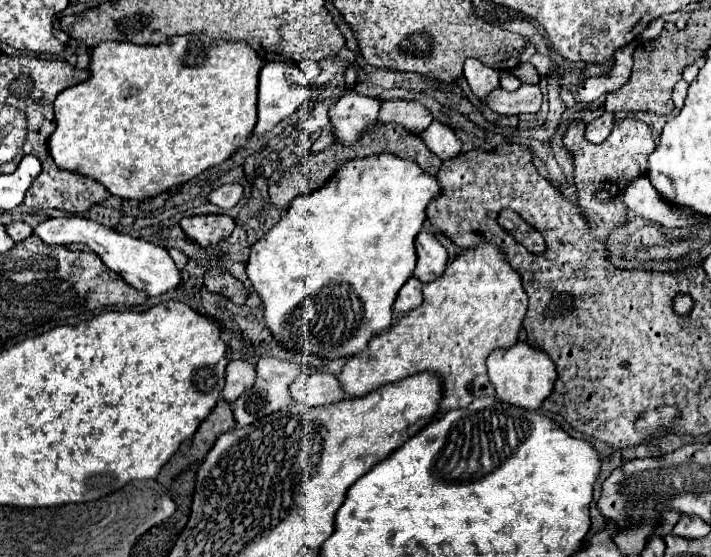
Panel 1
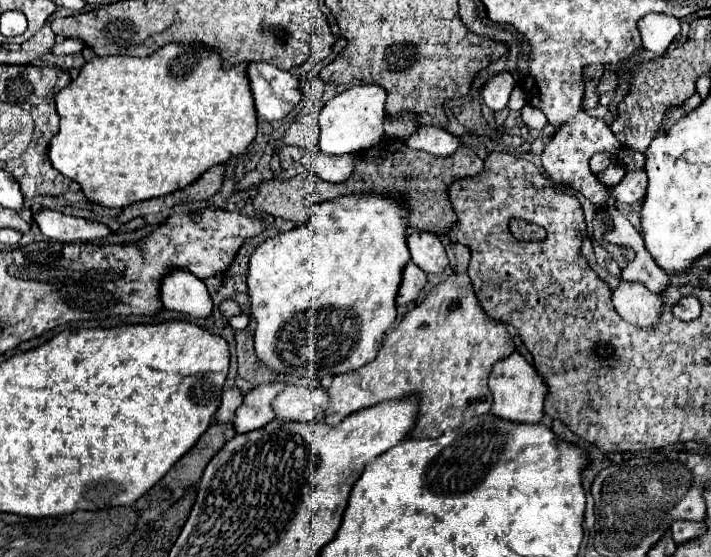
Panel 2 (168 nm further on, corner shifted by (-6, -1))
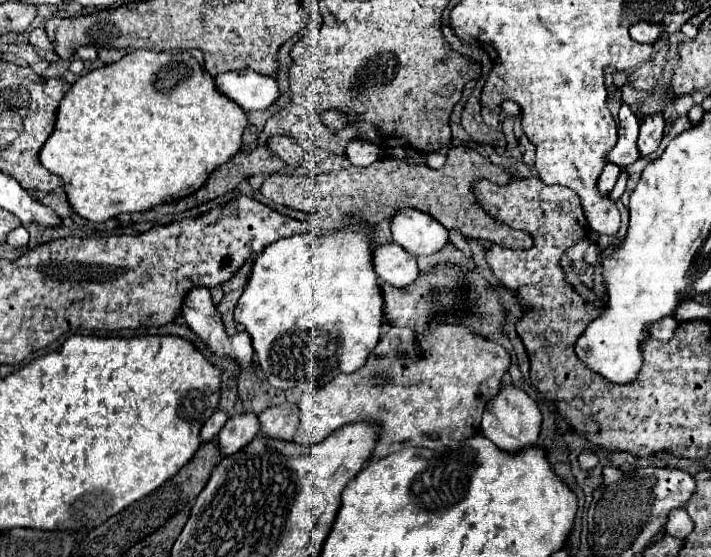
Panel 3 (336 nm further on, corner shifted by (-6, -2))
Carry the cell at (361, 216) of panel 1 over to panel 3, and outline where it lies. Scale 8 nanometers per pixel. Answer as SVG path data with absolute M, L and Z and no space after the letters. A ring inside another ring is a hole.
M347 214L341 228L331 236L297 234L269 244L253 262L249 284L235 308L235 320L245 326L253 340L261 372L271 386L287 390L301 386L323 386L337 374L359 370L375 350L385 320L385 300L373 270L375 226Z

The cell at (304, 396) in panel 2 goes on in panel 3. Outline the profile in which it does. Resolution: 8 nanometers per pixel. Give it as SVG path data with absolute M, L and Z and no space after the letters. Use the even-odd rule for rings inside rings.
M279 404L259 414L261 432L269 438L291 440L299 426L299 404Z

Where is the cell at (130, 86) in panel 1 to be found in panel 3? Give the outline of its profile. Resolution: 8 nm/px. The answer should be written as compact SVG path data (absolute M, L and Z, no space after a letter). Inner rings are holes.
M135 50L129 52L127 56L123 56L119 62L113 64L105 64L101 68L95 68L87 74L83 74L65 94L65 98L59 104L57 110L57 122L55 122L55 130L49 136L49 140L45 142L45 146L39 152L39 160L41 164L51 172L63 178L65 182L65 192L69 198L69 204L73 206L73 210L91 220L91 222L105 222L109 218L115 218L117 214L123 212L143 212L149 210L157 204L163 202L173 202L179 198L185 198L189 194L193 194L195 190L199 190L205 180L209 178L209 174L223 162L227 162L229 158L233 158L233 154L237 154L241 150L241 136L243 130L247 126L247 114L241 106L235 106L235 102L231 102L231 98L227 98L225 94L219 94L219 90L215 90L215 80L207 74L205 66L189 52L189 50L171 50L171 52L151 52L151 50Z

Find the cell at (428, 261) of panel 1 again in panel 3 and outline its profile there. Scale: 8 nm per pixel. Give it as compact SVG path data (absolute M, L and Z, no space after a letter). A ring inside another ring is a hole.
M399 210L391 222L393 242L413 256L431 256L449 242L449 232L429 214Z

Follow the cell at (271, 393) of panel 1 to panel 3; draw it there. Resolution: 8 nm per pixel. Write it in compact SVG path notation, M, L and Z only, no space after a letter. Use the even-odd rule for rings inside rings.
M237 414L227 420L223 430L219 432L219 448L223 456L235 454L247 442L251 442L259 434L259 420L257 414Z

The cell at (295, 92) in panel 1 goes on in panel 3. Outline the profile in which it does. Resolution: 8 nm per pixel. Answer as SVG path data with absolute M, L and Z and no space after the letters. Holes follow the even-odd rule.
M255 70L225 72L215 78L215 84L225 96L235 100L247 112L267 110L281 96L277 80Z

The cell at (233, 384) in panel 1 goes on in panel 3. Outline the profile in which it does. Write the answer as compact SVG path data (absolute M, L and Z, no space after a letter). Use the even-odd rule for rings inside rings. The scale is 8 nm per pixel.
M217 410L217 412L203 424L203 428L201 428L201 440L203 440L203 442L213 442L213 440L217 440L217 436L219 436L223 424L227 422L227 418L229 418L229 412Z

